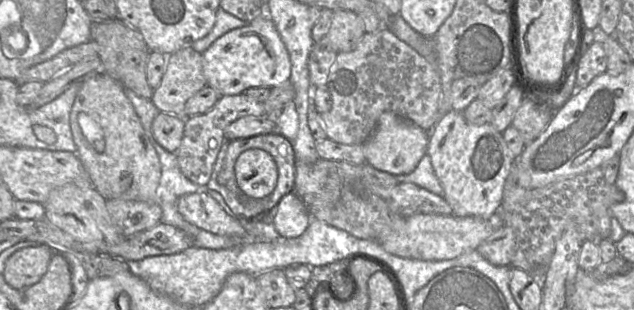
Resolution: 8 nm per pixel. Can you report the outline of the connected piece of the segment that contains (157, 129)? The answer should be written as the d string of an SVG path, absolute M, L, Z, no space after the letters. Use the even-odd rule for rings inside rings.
M159 112L152 122L155 140L169 152L175 153L182 141L185 121L182 116Z

